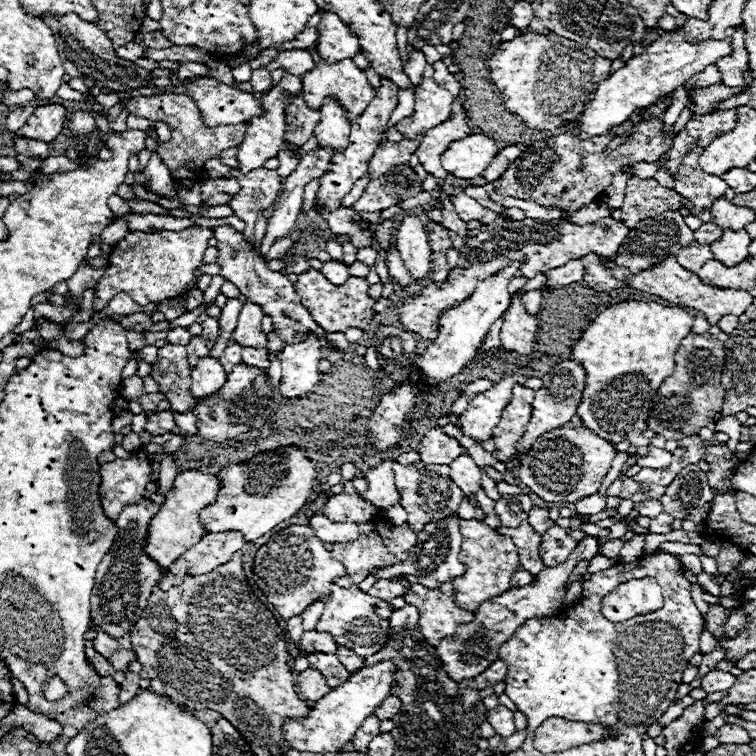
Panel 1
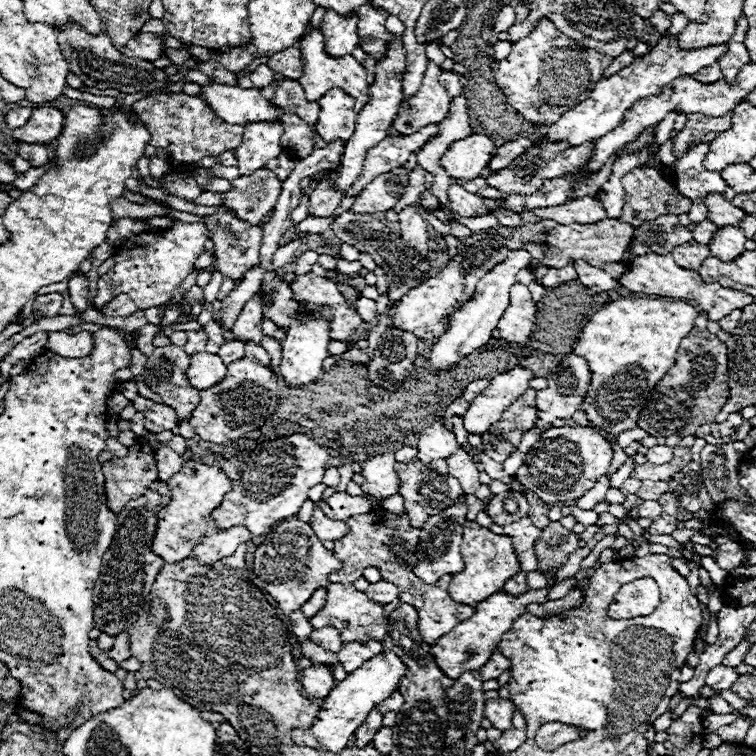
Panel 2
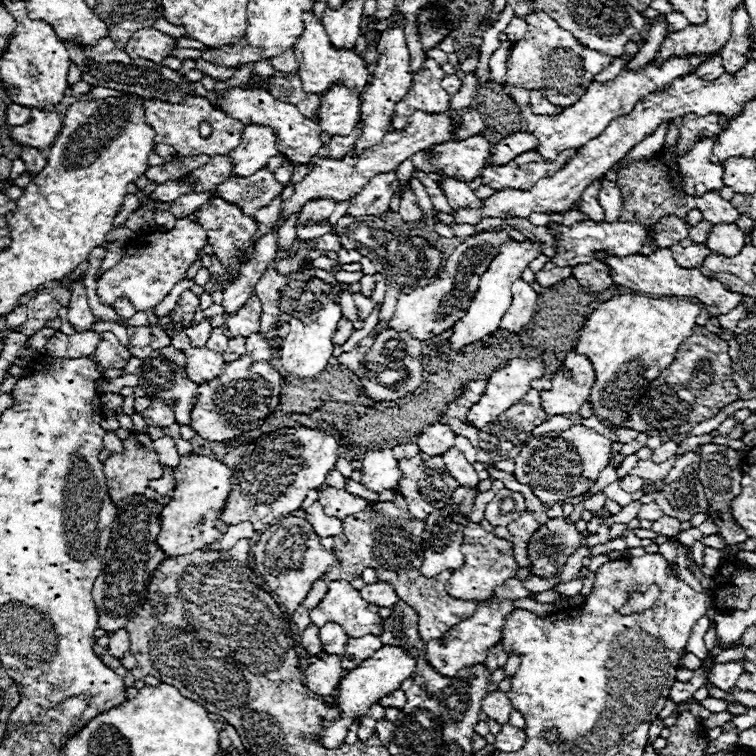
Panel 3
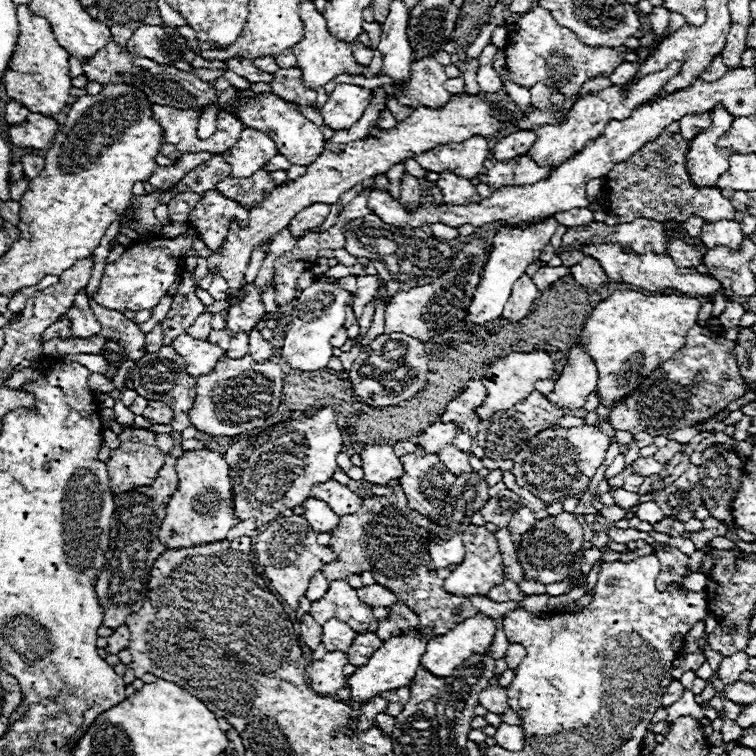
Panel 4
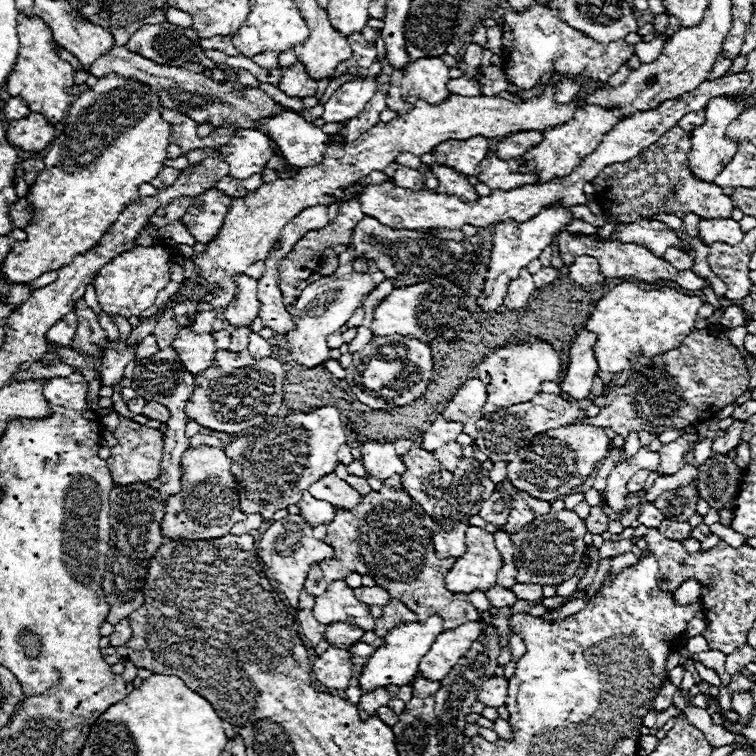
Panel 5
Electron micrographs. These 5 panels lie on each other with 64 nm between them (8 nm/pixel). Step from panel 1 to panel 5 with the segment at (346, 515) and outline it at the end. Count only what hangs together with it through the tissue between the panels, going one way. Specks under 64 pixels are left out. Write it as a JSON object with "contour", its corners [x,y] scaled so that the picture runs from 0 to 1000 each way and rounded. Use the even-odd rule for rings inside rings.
{"contour":[[[444,627],[429,630],[429,635],[413,640],[407,651],[418,656],[418,661],[434,661],[447,675],[463,675],[476,664],[476,653],[455,635],[450,635]]]}

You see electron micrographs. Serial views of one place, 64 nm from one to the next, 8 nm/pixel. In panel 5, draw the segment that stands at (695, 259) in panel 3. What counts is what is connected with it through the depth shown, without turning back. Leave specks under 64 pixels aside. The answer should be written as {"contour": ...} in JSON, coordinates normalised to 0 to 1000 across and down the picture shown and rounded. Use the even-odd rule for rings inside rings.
{"contour":[[[886,325],[886,328],[881,331],[881,336],[878,336],[878,341],[881,341],[892,354],[915,354],[915,352],[918,352],[918,339],[921,339],[918,331],[905,333],[905,331],[894,328],[894,325]]]}

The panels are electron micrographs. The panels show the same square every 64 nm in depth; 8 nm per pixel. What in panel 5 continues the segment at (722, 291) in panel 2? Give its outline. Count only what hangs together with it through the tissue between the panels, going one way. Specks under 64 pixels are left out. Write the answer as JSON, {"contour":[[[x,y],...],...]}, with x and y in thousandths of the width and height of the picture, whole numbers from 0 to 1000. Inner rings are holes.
{"contour":[[[754,307],[741,310],[741,336],[746,341],[746,352],[754,352],[762,339],[783,339],[791,344],[794,357],[802,368],[825,368],[825,370],[841,370],[841,373],[894,373],[902,384],[929,384],[931,378],[939,378],[934,368],[921,365],[915,357],[894,357],[889,349],[884,349],[878,341],[865,339],[860,331],[847,328],[841,323],[823,323],[823,320],[788,320],[780,315],[759,315]]]}

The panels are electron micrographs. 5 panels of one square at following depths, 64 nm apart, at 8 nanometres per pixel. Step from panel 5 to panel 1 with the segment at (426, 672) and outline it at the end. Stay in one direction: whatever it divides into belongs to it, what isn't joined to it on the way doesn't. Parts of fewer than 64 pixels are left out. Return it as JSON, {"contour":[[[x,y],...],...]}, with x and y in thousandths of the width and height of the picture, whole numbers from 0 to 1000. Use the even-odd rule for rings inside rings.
{"contour":[[[775,709],[775,712],[765,714],[765,722],[759,725],[757,735],[746,746],[738,746],[735,751],[720,751],[720,757],[712,759],[709,770],[701,770],[701,772],[685,775],[685,778],[675,778],[672,783],[667,783],[667,788],[656,788],[656,791],[635,799],[635,804],[627,812],[627,820],[622,825],[611,825],[606,831],[603,841],[595,841],[593,847],[585,847],[585,852],[577,854],[579,870],[585,873],[585,881],[593,889],[593,894],[603,902],[611,902],[616,897],[630,897],[653,873],[659,873],[661,854],[667,849],[672,849],[696,820],[704,820],[704,817],[717,820],[717,817],[730,817],[730,815],[741,812],[741,802],[751,783],[751,772],[749,772],[751,762],[762,754],[762,749],[767,743],[791,735],[791,725],[794,725],[791,712]]]}

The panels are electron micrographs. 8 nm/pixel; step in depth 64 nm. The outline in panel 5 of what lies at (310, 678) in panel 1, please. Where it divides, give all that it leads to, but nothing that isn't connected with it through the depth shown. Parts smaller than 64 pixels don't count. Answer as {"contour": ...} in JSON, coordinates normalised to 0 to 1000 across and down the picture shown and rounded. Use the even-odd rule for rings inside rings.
{"contour":[[[434,857],[423,870],[415,873],[413,892],[418,902],[429,910],[458,913],[466,889],[466,868],[460,860]]]}

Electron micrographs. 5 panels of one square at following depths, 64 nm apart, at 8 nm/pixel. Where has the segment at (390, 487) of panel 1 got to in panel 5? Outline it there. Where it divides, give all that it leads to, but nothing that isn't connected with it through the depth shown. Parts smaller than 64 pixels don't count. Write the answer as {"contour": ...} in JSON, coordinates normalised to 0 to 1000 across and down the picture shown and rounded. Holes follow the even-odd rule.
{"contour":[[[484,585],[476,590],[476,598],[484,627],[500,635],[511,635],[521,627],[534,627],[537,622],[519,585]]]}

